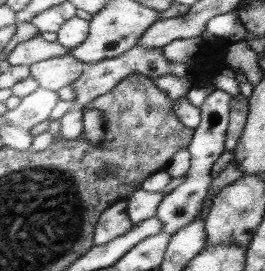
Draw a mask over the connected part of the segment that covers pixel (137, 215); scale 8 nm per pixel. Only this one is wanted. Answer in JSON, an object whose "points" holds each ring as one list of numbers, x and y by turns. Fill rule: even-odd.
{"points":[[186,176,173,177,173,180,167,184,167,188,163,192,148,191,143,188,131,192,128,199,128,213,134,226,143,222,143,220,156,217,165,195,185,180]]}

